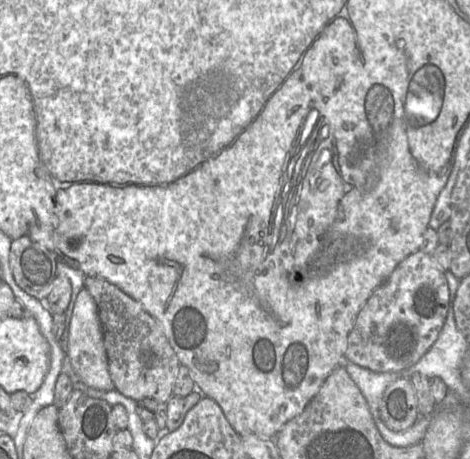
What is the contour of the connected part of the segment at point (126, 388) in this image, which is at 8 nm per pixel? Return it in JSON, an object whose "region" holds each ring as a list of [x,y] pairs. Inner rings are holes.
{"region":[[[86,276],[84,287],[97,306],[114,388],[134,401],[152,398],[166,404],[174,396],[173,387],[181,364],[161,325],[140,302],[109,281]]]}

